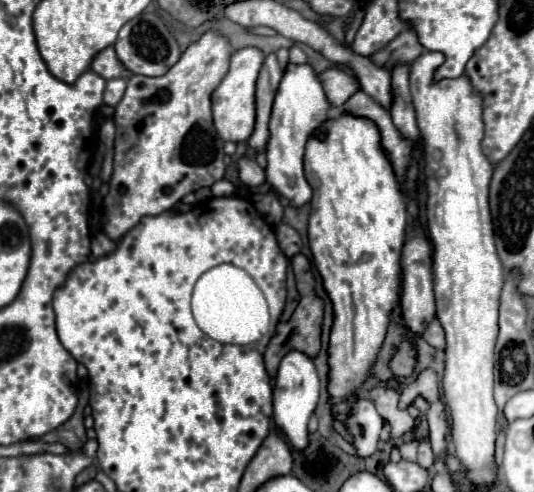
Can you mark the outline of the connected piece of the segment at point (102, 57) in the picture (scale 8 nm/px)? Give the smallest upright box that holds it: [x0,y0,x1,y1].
[91,46,131,80]

